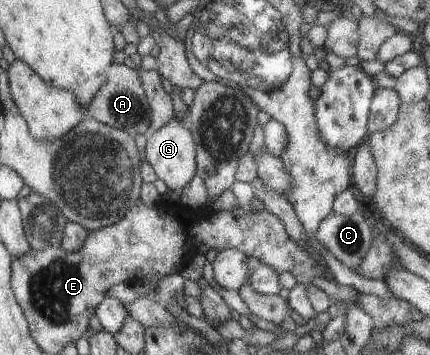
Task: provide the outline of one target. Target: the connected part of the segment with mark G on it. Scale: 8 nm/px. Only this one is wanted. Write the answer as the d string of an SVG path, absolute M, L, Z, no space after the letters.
M172 118L165 126L146 136L142 150L144 159L152 166L156 178L162 180L169 191L181 191L195 174L196 160L193 160L193 156L196 156L196 146L191 142L191 135L176 118Z

